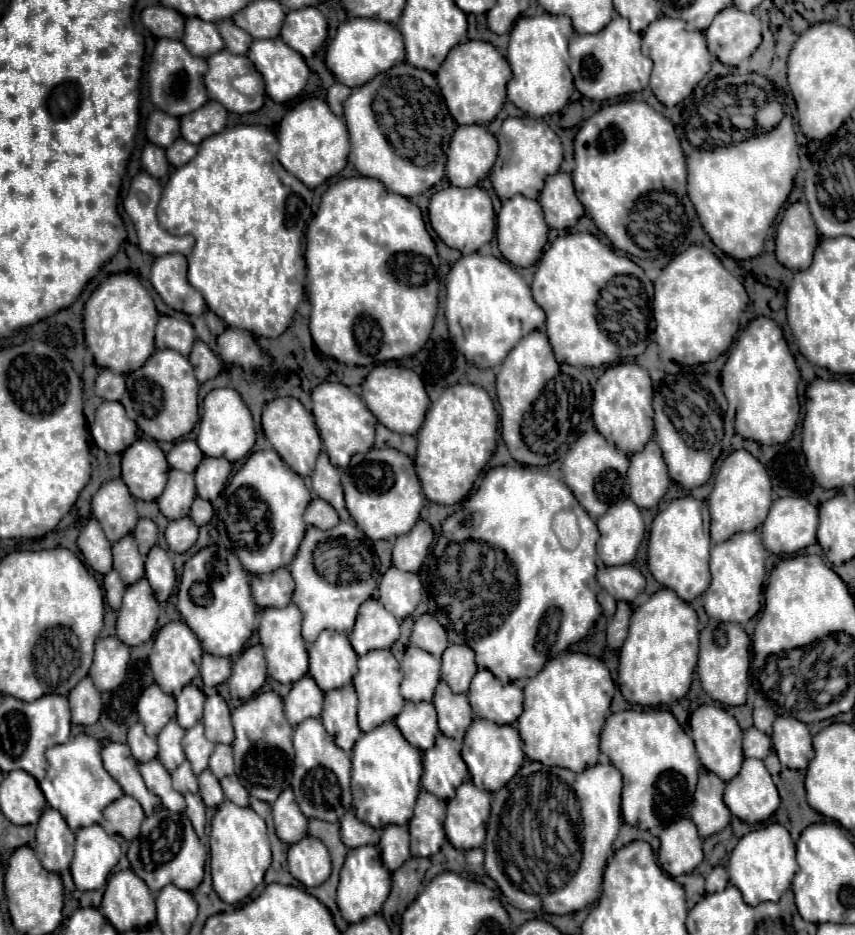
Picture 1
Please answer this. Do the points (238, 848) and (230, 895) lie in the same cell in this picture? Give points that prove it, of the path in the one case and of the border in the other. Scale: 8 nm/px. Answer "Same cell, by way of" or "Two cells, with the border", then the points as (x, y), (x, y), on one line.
Same cell, by way of (238, 894)

